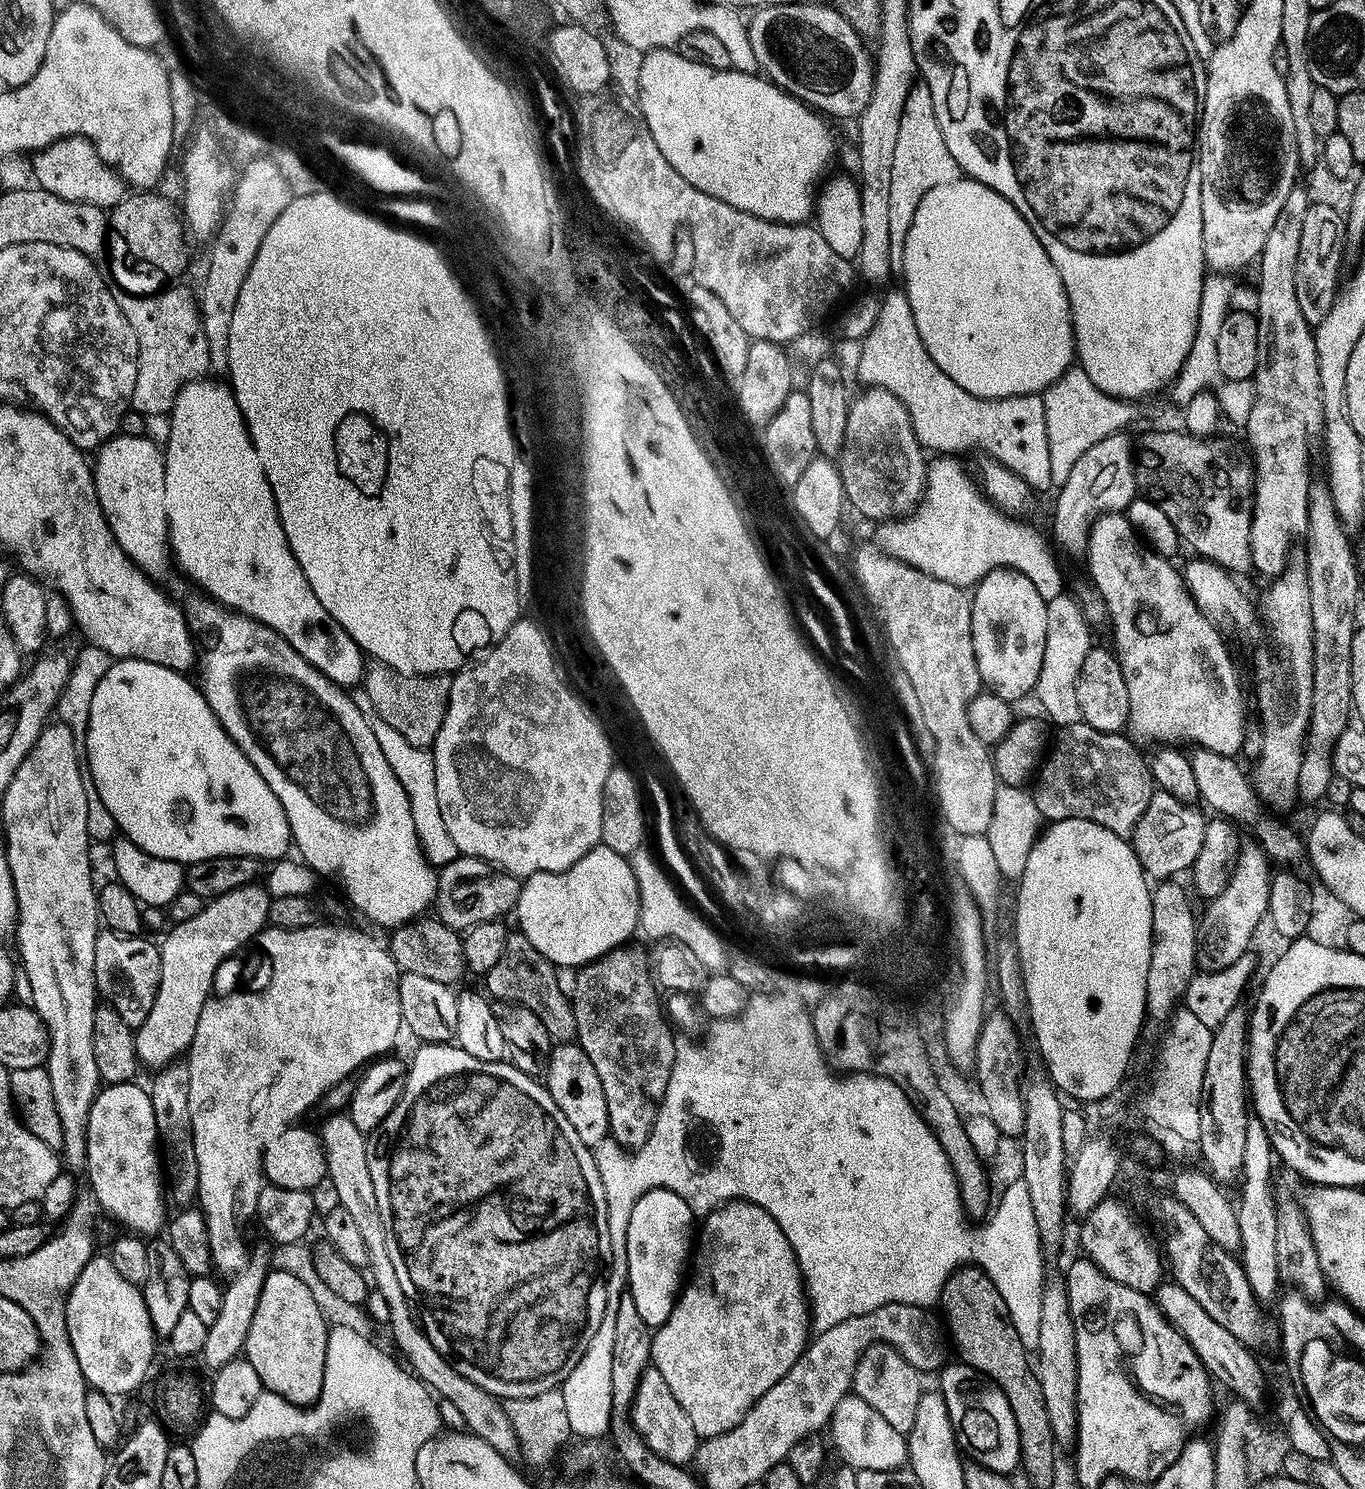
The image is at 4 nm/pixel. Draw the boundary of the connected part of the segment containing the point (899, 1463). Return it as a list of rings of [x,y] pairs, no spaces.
[[[849,1394],[834,1406],[830,1421],[832,1444],[843,1463],[857,1470],[894,1470],[904,1468],[908,1462],[908,1442],[905,1433],[894,1430],[874,1406],[862,1402],[862,1398]]]

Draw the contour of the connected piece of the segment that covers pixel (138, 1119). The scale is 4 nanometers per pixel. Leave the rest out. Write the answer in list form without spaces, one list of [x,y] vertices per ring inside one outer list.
[[[133,1081],[112,1084],[103,1087],[97,1093],[87,1118],[87,1142],[84,1154],[86,1154],[88,1180],[92,1188],[90,1192],[99,1209],[114,1216],[127,1227],[127,1231],[149,1238],[148,1236],[154,1236],[159,1231],[161,1233],[166,1224],[161,1198],[164,1184],[151,1093],[138,1085],[139,1083]]]

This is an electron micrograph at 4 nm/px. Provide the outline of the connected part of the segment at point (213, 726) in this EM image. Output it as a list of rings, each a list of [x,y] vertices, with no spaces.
[[[116,660],[110,666],[110,670],[106,670],[102,682],[98,682],[98,690],[94,690],[94,698],[90,698],[88,731],[82,741],[83,751],[84,748],[88,751],[86,772],[90,777],[90,784],[95,795],[105,804],[105,809],[113,815],[117,829],[127,839],[133,840],[142,850],[158,858],[177,860],[180,864],[187,866],[199,860],[209,860],[219,856],[257,856],[265,862],[275,862],[287,857],[293,847],[293,842],[286,810],[282,810],[282,802],[278,802],[274,790],[266,786],[266,778],[262,778],[262,774],[254,770],[250,758],[246,758],[246,754],[242,754],[240,747],[226,734],[214,710],[210,710],[203,692],[183,675],[187,676],[176,668],[158,666],[154,662],[145,660]]]

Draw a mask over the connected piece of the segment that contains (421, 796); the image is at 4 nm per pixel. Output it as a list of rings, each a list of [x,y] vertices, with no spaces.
[[[363,686],[351,689],[350,695],[354,706],[362,710],[370,730],[374,730],[374,738],[378,738],[378,746],[382,754],[386,754],[386,762],[390,762],[390,770],[394,770],[394,778],[402,782],[402,790],[406,790],[406,798],[410,798],[410,814],[414,816],[414,830],[420,839],[420,848],[424,857],[433,866],[443,866],[454,862],[460,855],[458,846],[454,846],[454,838],[446,831],[446,822],[442,822],[442,810],[438,810],[438,786],[434,782],[434,758],[427,748],[410,746],[398,730],[394,730],[374,710],[374,702],[370,702],[370,694],[366,694]]]

